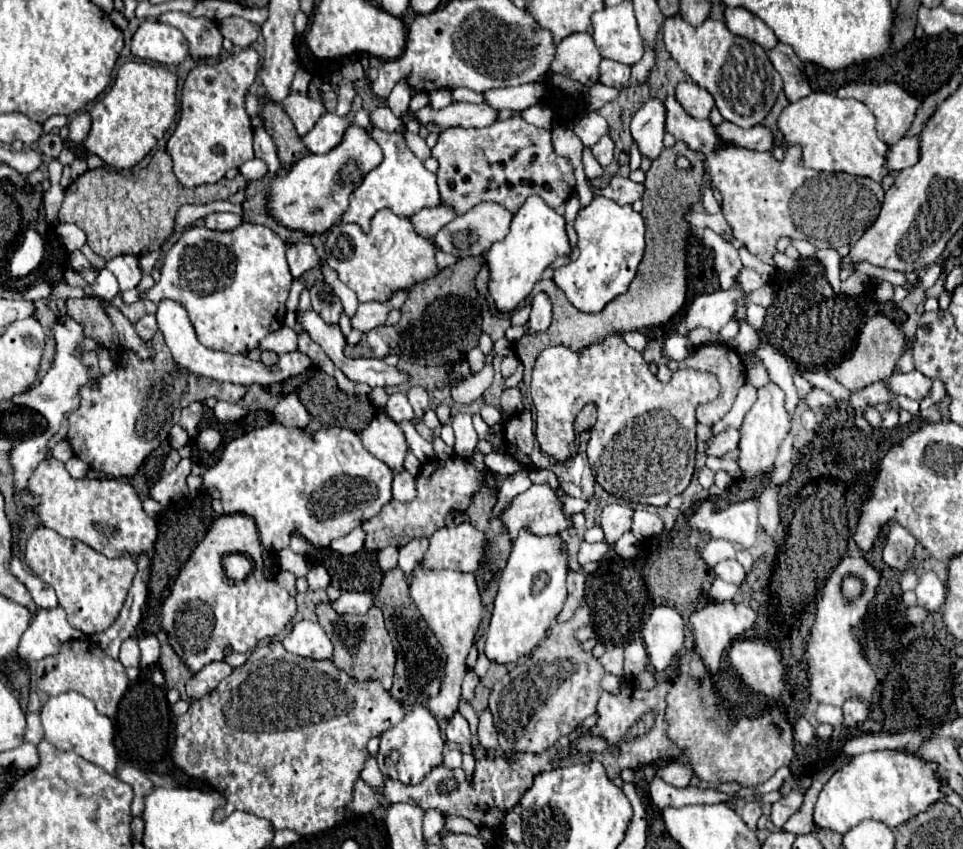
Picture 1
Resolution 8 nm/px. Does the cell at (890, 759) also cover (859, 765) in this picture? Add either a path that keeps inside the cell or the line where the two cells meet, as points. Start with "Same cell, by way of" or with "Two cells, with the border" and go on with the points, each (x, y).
Same cell, by way of (874, 765)

